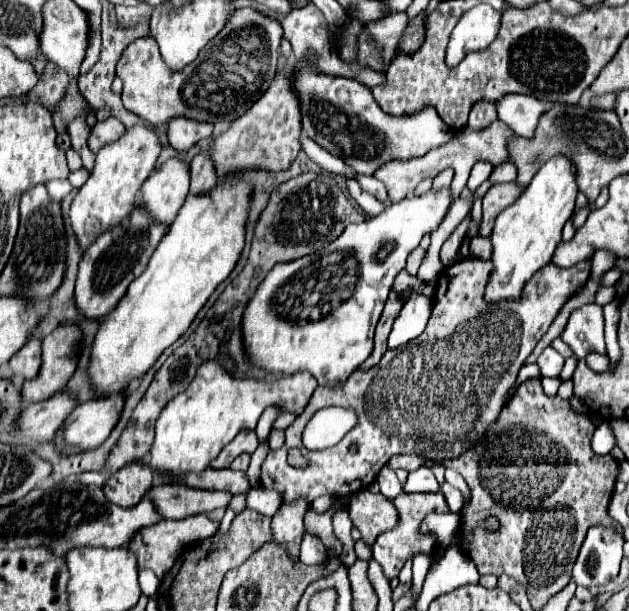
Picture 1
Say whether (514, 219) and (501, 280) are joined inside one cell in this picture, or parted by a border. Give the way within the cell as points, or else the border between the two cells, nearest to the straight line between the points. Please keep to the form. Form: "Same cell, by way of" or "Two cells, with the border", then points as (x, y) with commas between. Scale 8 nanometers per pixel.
Same cell, by way of (507, 250)

